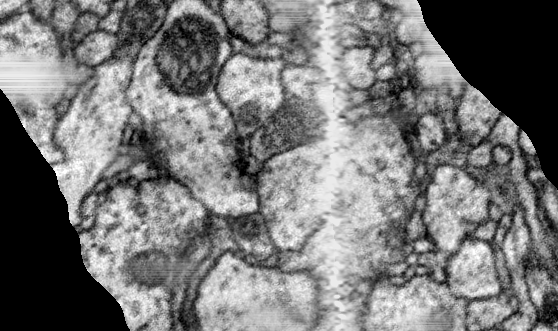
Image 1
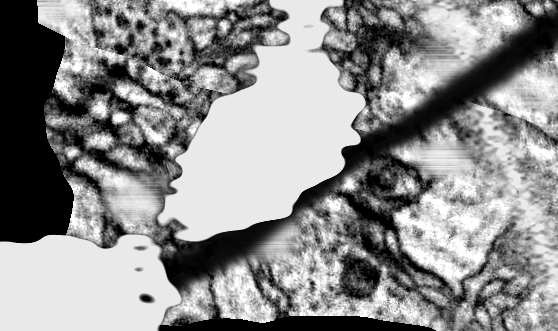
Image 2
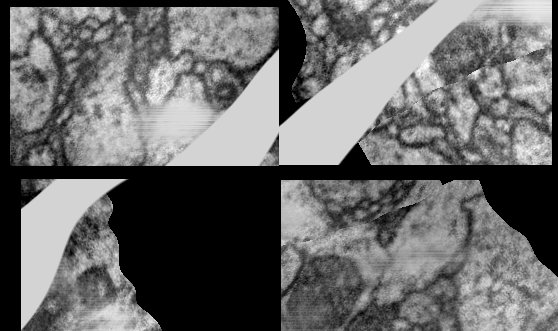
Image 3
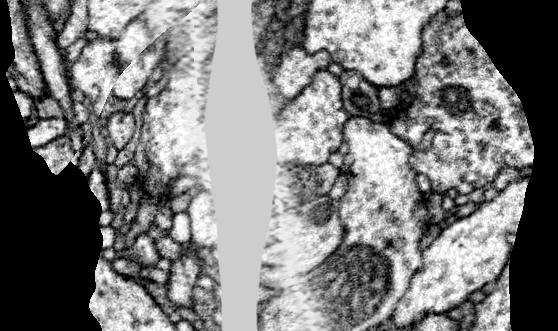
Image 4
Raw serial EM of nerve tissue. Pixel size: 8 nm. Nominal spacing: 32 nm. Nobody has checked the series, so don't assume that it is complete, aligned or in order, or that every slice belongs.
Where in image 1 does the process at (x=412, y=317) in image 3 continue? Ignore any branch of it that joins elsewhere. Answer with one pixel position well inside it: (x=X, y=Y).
(x=98, y=48)

